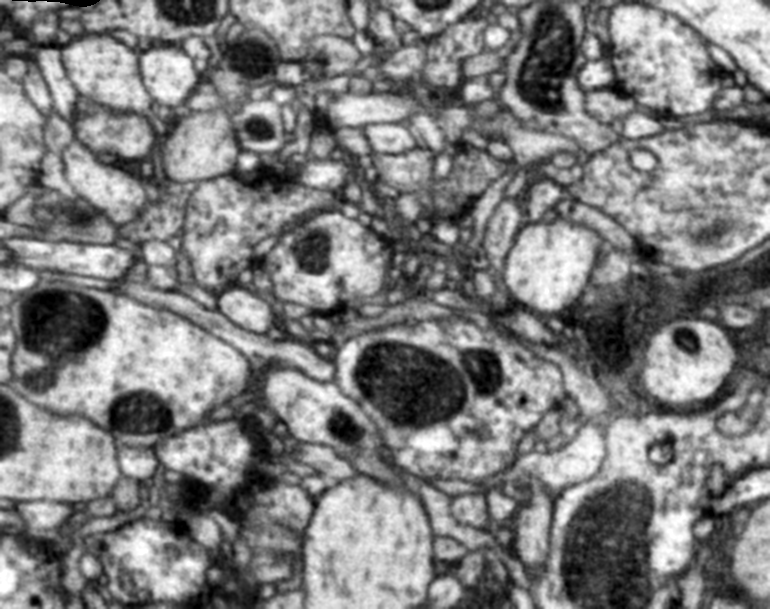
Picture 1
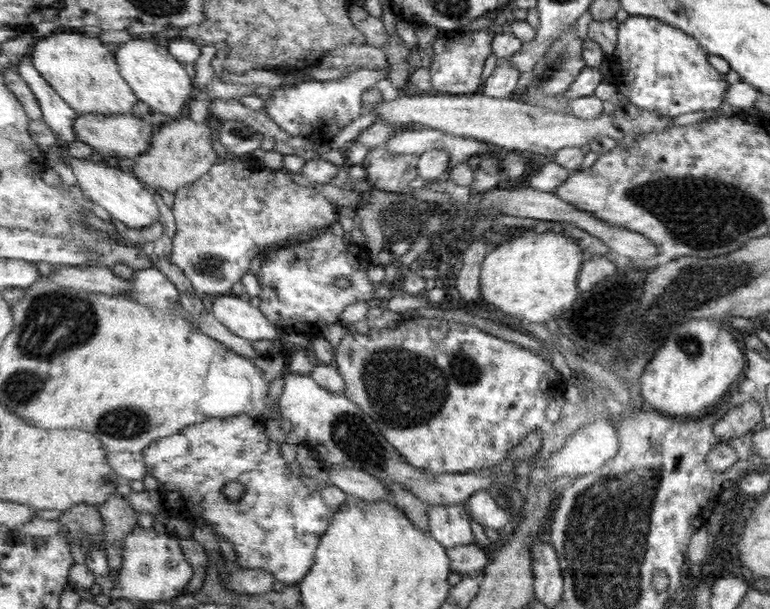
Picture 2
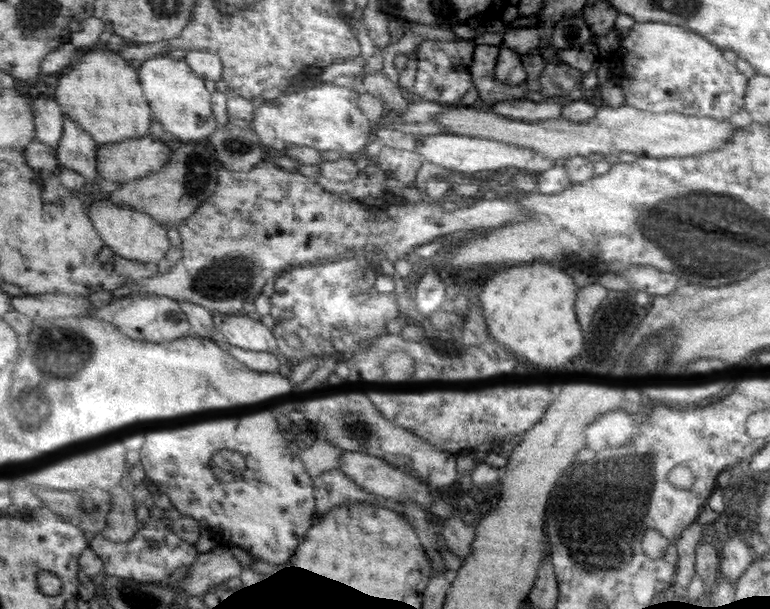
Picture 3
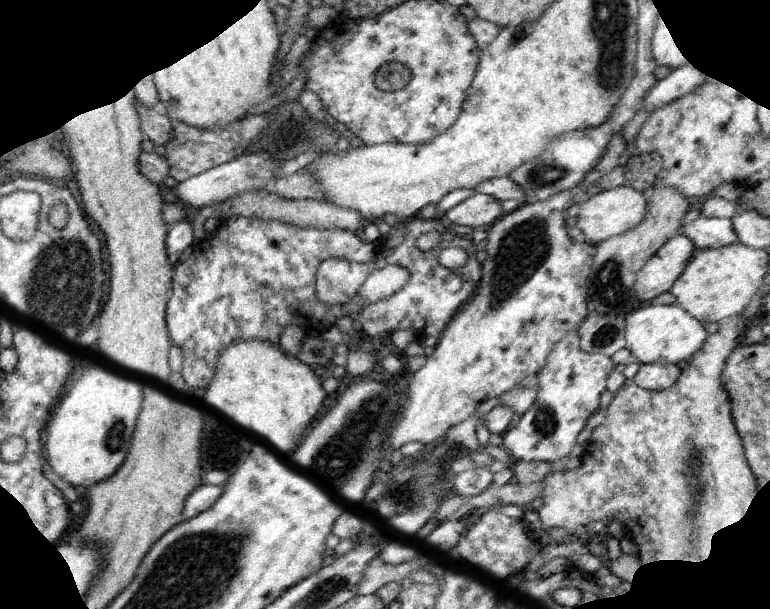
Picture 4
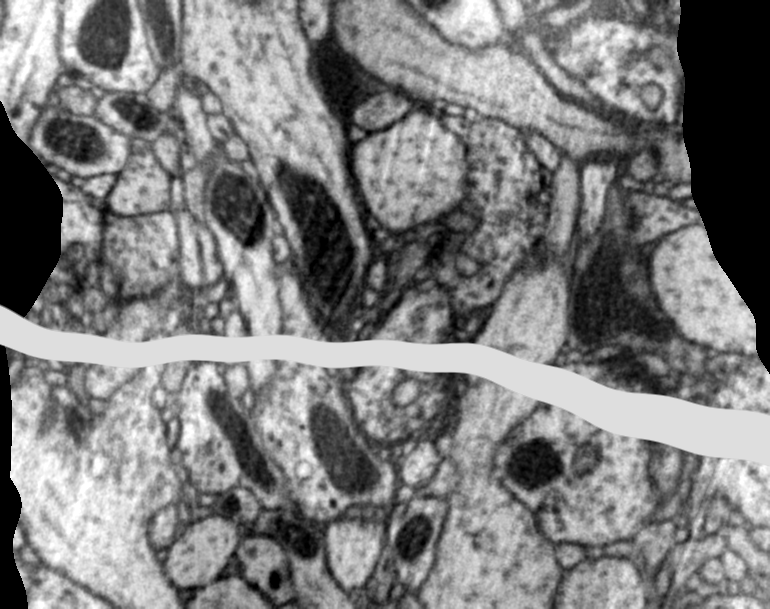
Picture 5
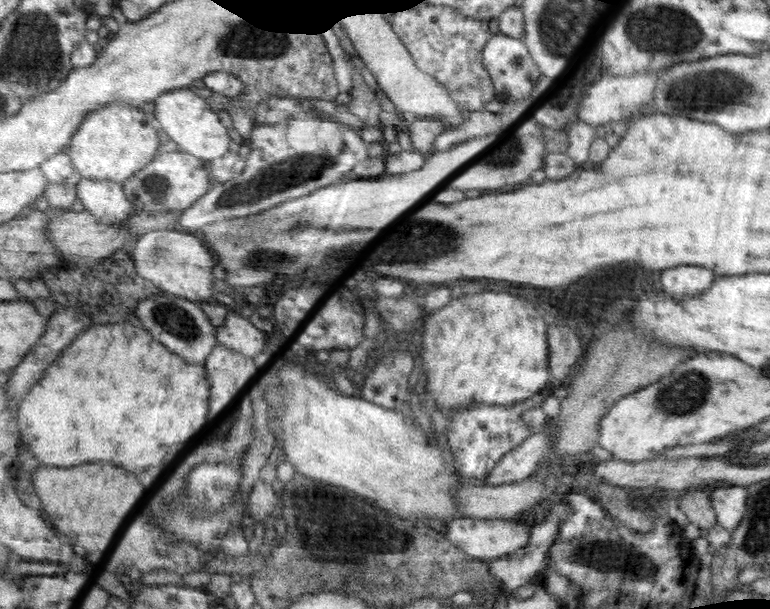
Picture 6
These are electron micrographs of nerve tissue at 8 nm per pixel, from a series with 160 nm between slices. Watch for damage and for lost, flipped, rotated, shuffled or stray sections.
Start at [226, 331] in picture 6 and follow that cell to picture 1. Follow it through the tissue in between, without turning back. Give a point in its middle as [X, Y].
[240, 305]

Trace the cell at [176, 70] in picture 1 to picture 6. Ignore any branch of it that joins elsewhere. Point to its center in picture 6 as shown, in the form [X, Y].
[186, 117]

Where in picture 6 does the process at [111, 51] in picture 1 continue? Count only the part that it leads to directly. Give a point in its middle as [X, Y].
[121, 139]

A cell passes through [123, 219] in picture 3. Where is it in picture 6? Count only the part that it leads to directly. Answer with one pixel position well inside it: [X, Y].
[180, 264]

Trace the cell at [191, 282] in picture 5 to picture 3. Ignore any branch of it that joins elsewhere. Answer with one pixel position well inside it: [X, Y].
[523, 110]

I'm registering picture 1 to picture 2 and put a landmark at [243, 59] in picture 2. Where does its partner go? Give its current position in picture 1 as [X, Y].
[249, 59]

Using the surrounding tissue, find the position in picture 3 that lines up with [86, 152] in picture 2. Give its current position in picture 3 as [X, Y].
[92, 173]

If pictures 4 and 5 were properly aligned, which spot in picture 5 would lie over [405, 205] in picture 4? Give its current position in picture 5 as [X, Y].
[460, 406]

